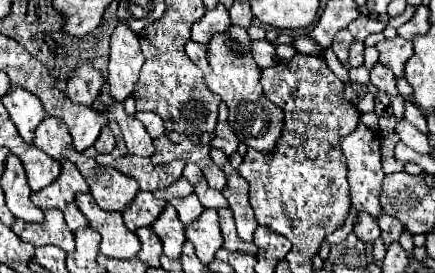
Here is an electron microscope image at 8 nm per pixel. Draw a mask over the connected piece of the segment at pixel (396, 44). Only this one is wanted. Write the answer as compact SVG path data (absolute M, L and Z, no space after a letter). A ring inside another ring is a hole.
M395 37L395 39L383 39L375 43L375 49L379 51L379 63L389 67L395 73L395 77L401 77L407 59L413 53L413 43Z

